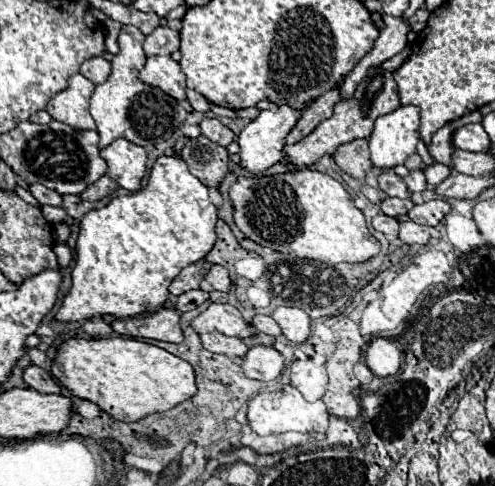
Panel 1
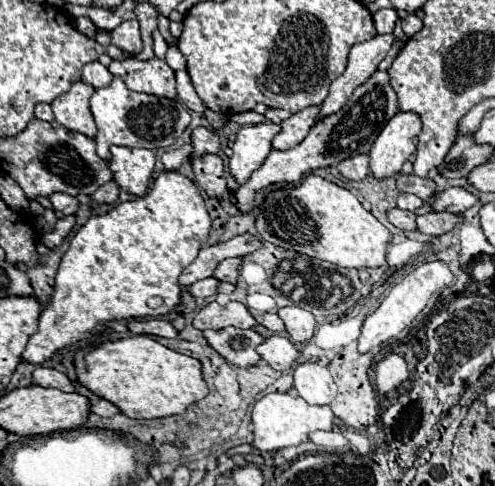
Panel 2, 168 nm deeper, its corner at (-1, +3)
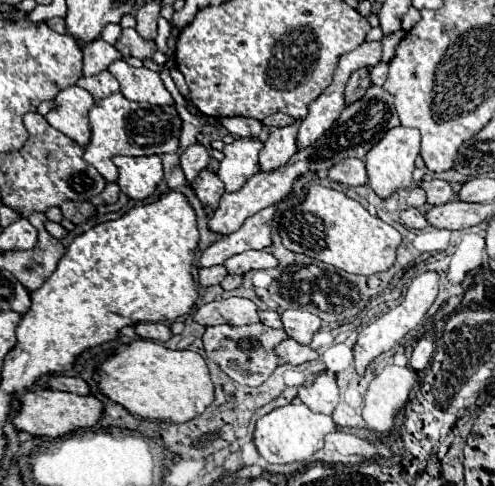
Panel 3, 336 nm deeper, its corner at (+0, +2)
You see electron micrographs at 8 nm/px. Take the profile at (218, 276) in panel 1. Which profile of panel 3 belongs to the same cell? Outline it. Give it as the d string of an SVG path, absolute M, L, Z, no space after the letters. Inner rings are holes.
M247 250L243 254L231 256L225 262L225 268L229 274L247 274L251 270L263 270L263 268L273 268L277 266L277 258L265 250Z

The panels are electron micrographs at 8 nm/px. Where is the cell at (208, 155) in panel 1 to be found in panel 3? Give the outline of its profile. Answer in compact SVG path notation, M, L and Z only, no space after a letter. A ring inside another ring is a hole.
M207 168L195 178L195 182L191 184L191 188L195 190L197 198L201 200L201 204L203 204L205 208L217 208L219 198L221 198L221 194L225 192L223 182L219 180L219 176L217 176L215 172L207 170Z

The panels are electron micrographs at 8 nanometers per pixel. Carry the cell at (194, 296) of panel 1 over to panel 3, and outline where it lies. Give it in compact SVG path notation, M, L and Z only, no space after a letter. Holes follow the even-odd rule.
M223 264L209 266L209 268L199 268L199 282L205 288L213 286L213 284L221 284L225 276L227 276L227 268Z

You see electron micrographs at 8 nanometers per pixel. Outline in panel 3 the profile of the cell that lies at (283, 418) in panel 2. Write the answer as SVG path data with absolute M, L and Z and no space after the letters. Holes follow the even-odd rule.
M293 400L291 404L283 408L275 408L273 412L257 420L255 446L269 464L293 464L293 462L303 462L315 452L319 452L323 448L325 434L335 432L335 430L337 426L331 416L315 414L303 402Z

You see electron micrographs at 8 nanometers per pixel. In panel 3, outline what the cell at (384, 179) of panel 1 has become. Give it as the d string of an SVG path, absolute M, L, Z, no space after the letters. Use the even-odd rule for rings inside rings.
M433 178L433 180L429 180L429 182L423 180L421 186L423 186L425 192L427 192L427 202L433 204L433 206L459 200L457 192L455 192L455 190L451 188L451 184L445 182L445 180L437 180L437 178Z

